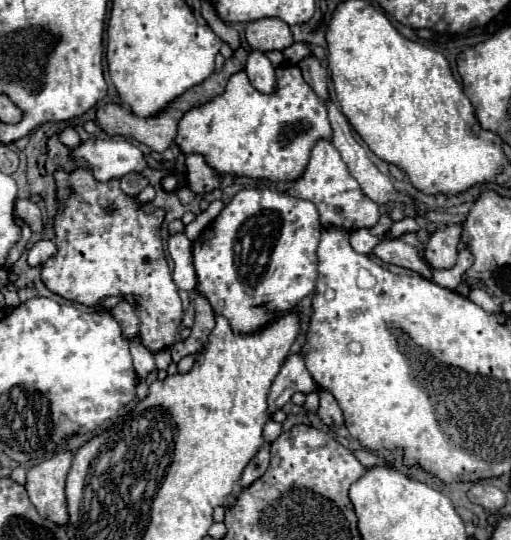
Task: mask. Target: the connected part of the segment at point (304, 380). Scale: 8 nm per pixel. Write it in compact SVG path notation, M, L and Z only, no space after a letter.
M292 354L282 370L278 372L278 376L274 378L272 386L270 386L270 392L268 392L268 414L274 414L276 410L280 410L286 402L290 402L292 394L294 392L302 392L302 394L308 394L308 392L314 392L318 390L310 372L306 370L306 364L304 364L304 358L300 354Z

